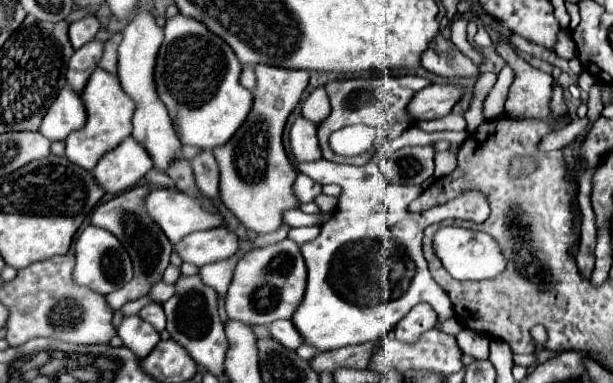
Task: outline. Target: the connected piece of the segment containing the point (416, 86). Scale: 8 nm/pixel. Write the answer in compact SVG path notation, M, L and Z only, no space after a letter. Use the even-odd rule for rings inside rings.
M383 77L383 79L345 79L345 81L331 81L325 85L325 91L329 95L331 101L331 115L317 127L317 137L319 137L319 147L325 155L327 161L335 161L335 163L349 163L349 165L365 165L371 155L383 147L387 141L399 137L409 125L409 115L407 115L407 103L411 101L411 97L423 89L427 83L427 79L423 77ZM353 123L367 123L371 127L375 127L377 137L371 145L369 151L365 151L363 155L355 155L355 157L343 157L331 151L329 147L329 135L345 125L353 125Z

